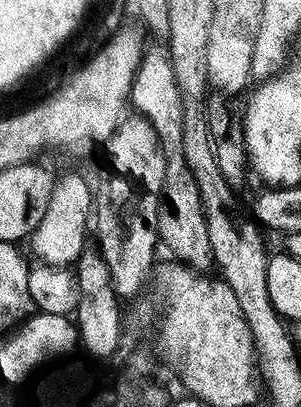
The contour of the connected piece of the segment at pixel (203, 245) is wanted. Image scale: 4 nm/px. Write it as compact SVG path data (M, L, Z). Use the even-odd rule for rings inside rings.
M149 47L142 57L129 99L131 107L154 126L163 151L164 176L156 223L157 239L179 263L187 264L193 271L206 272L214 263L207 232L206 208L201 202L198 184L184 158L183 104L167 51L153 47Z

